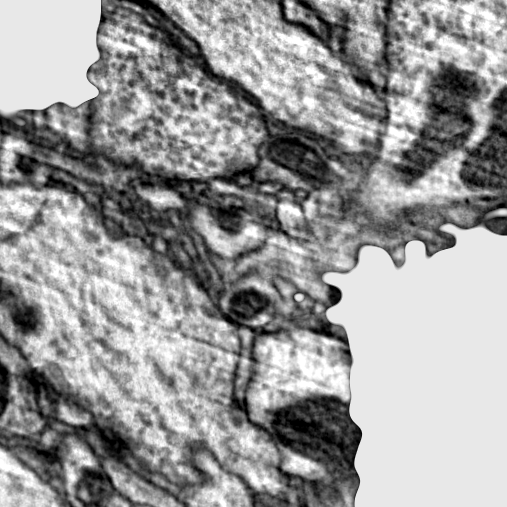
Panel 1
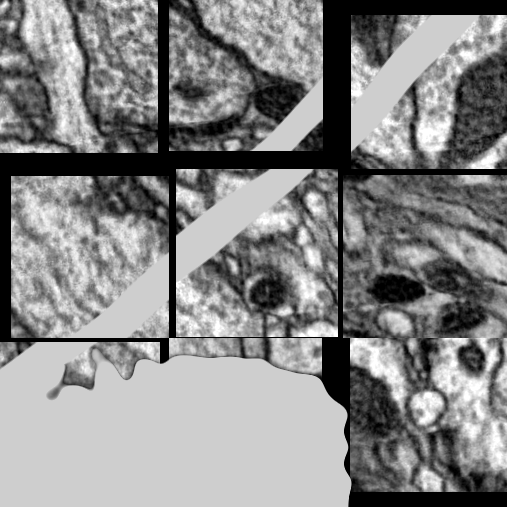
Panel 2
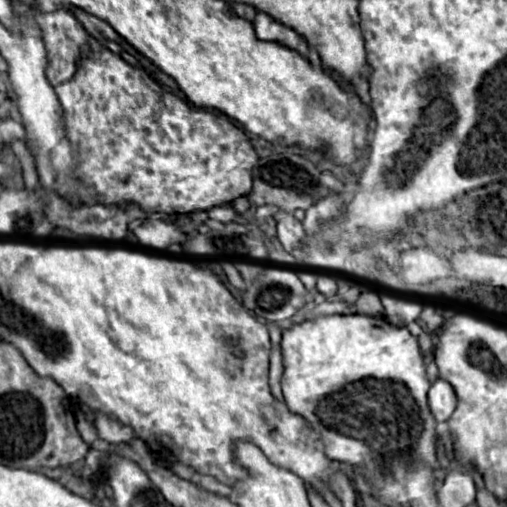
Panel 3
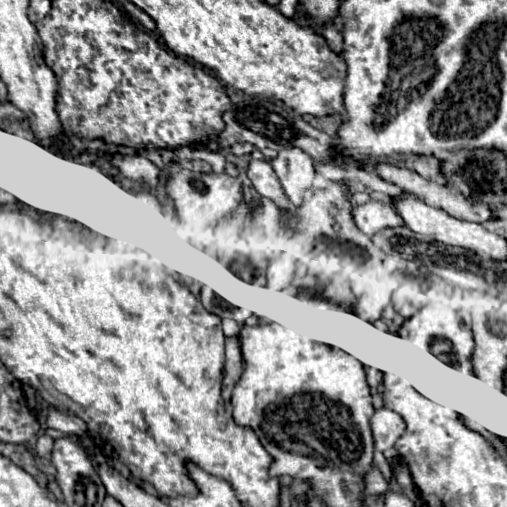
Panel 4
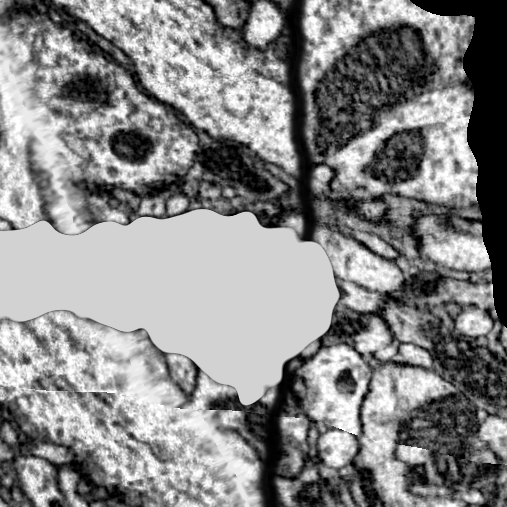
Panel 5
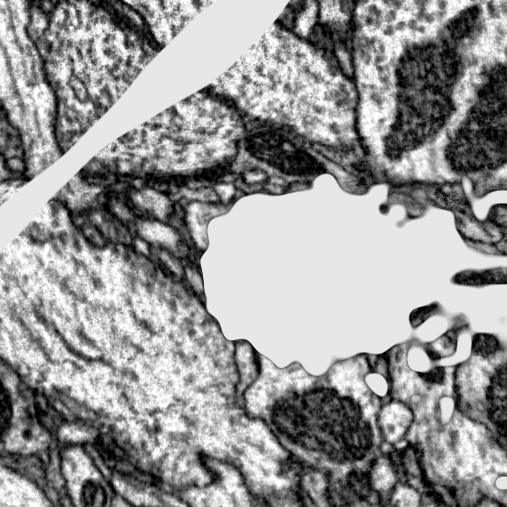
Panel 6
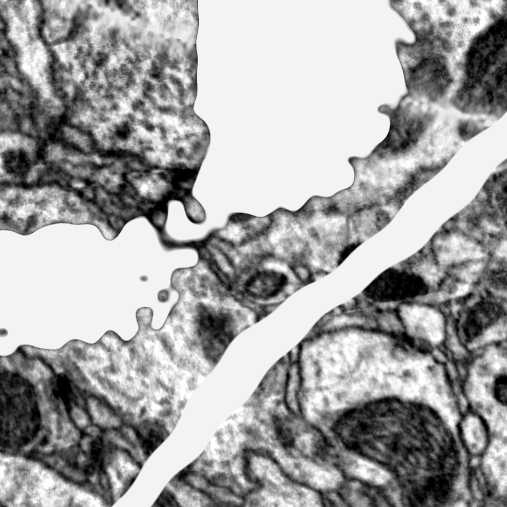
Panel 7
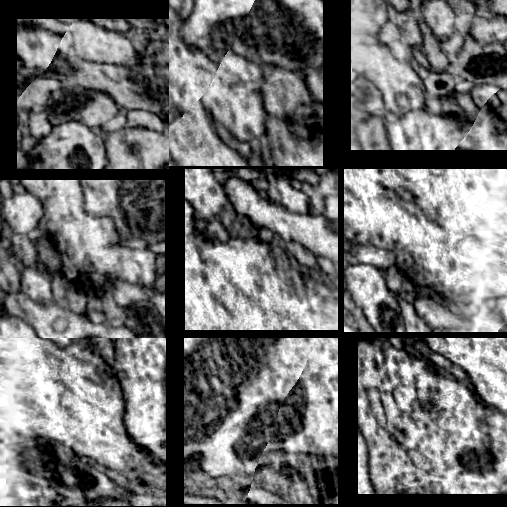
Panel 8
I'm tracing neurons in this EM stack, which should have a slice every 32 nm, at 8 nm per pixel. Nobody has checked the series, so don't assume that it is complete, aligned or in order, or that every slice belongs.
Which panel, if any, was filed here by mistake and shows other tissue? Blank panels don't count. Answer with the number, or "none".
none

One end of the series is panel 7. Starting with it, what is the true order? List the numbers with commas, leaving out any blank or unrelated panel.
7, 3, 1, 4, 6, 2, 8, 5

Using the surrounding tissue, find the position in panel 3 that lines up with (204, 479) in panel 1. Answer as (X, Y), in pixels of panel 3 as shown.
(254, 475)

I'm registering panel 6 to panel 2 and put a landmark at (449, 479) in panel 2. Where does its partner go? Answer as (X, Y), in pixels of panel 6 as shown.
(424, 492)

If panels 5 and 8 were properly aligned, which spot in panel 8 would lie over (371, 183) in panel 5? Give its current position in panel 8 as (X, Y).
(245, 460)

